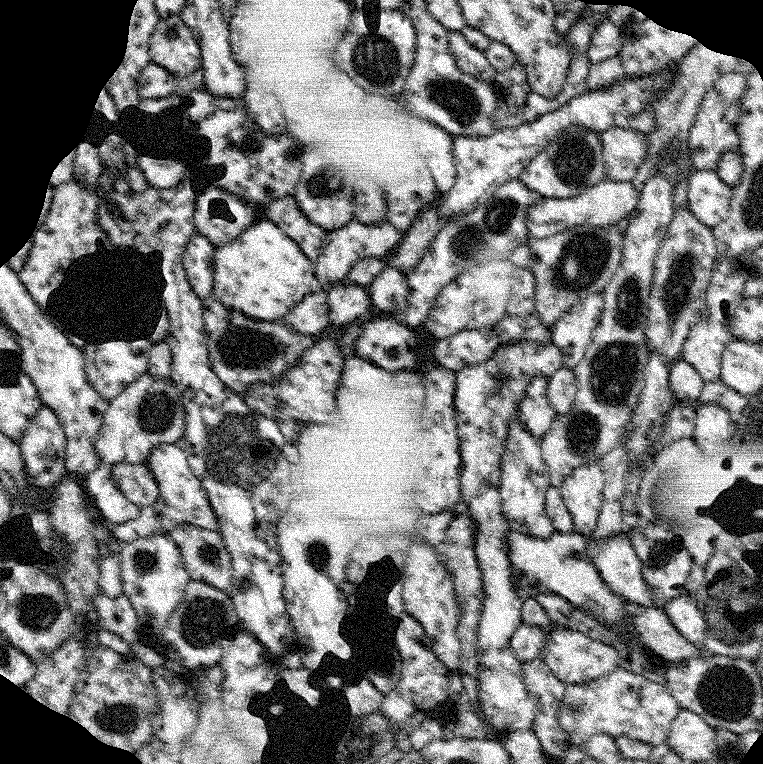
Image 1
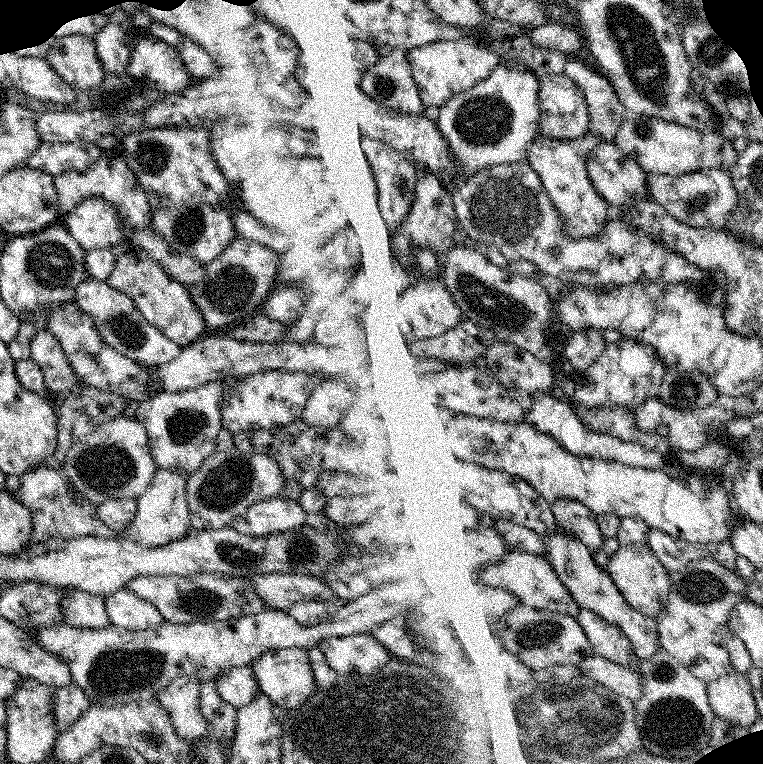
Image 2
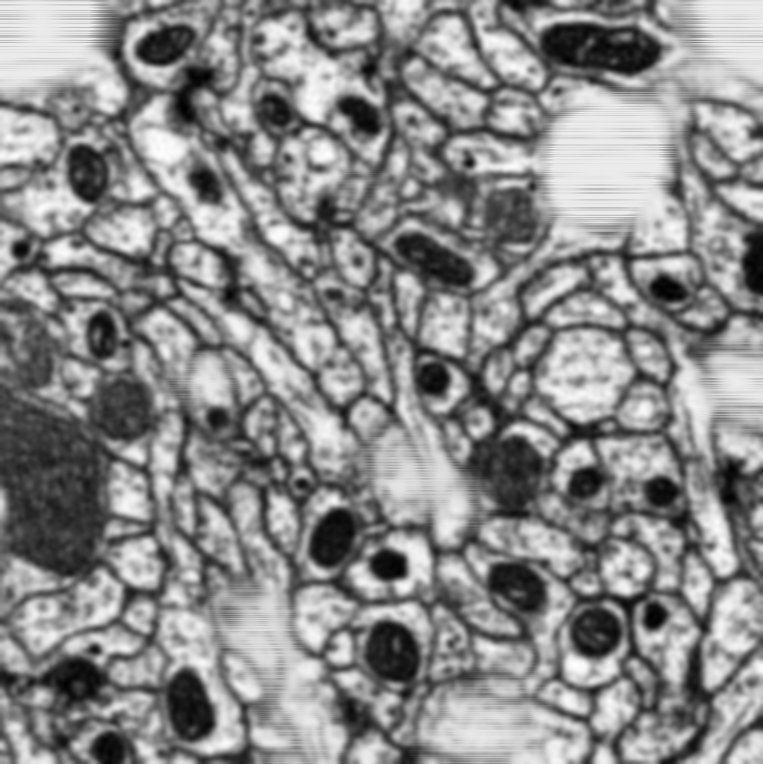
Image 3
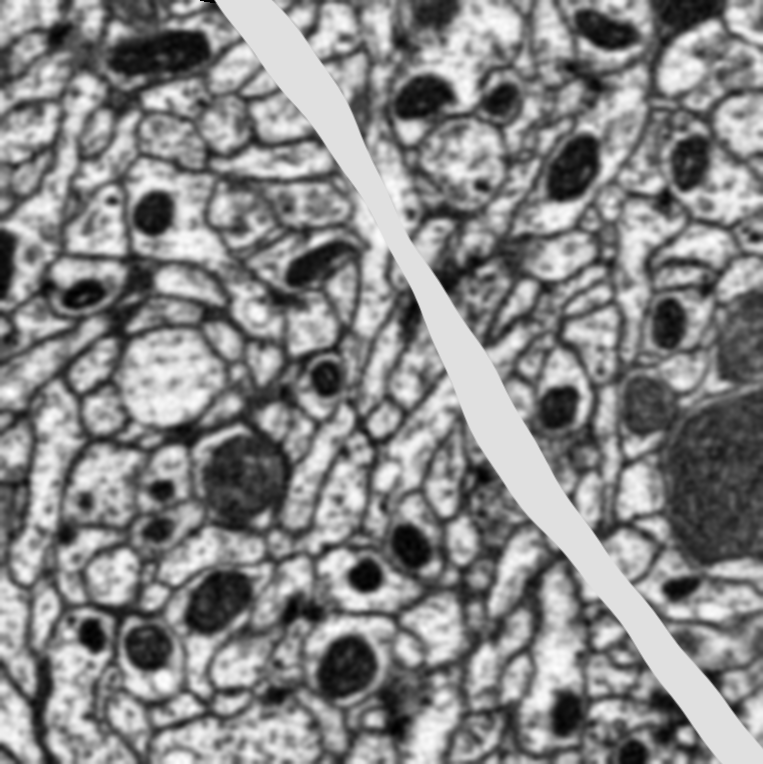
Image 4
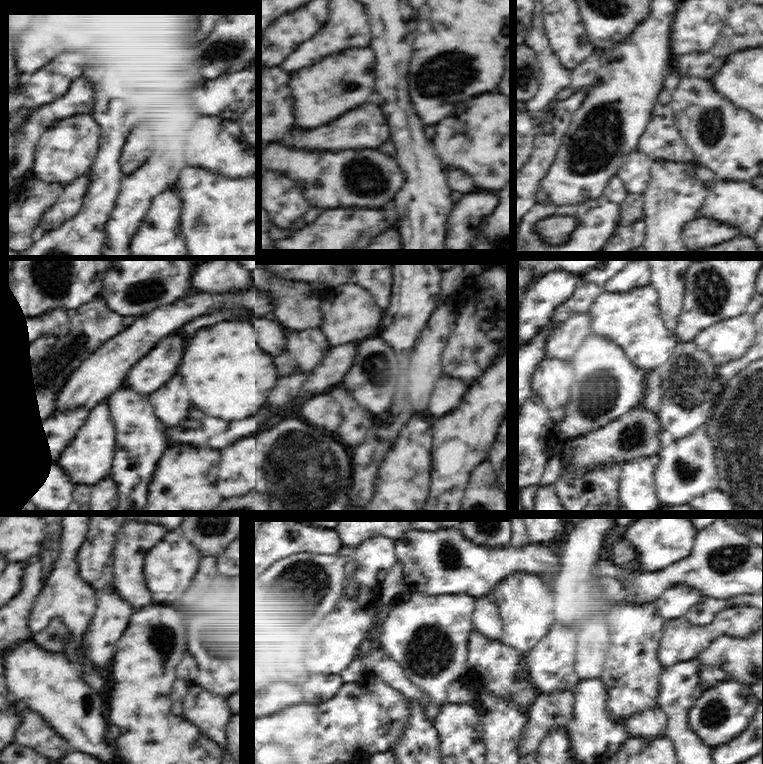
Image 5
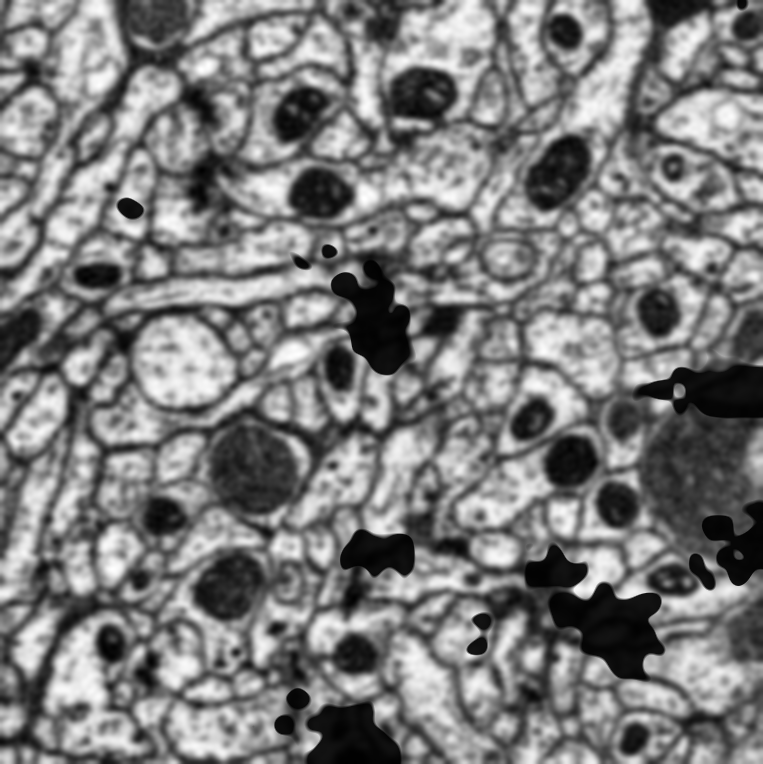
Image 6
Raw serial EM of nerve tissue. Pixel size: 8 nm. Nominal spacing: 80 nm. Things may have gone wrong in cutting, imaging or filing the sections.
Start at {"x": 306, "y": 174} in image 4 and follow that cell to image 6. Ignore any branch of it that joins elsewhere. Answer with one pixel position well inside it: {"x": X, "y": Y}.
{"x": 343, "y": 138}

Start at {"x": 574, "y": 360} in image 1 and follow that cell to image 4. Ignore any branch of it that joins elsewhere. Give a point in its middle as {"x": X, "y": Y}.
{"x": 462, "y": 544}

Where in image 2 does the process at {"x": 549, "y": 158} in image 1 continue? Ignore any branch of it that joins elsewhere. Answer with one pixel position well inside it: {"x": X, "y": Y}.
{"x": 114, "y": 460}

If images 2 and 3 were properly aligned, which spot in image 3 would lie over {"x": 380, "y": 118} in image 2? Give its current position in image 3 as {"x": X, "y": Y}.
{"x": 639, "y": 305}

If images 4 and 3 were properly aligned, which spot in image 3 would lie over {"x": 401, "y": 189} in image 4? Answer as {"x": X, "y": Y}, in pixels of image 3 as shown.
{"x": 372, "y": 196}

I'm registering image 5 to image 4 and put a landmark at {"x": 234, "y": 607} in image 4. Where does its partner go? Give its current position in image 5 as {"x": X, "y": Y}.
{"x": 317, "y": 596}

